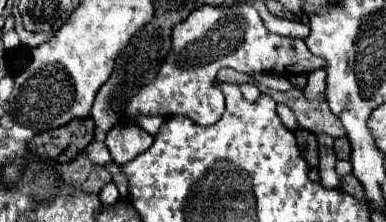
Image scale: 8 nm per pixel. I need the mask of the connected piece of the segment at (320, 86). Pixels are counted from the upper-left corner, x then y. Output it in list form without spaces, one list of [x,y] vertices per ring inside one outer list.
[[[324,69],[312,71],[307,76],[304,93],[307,99],[314,101],[324,97],[326,88],[326,72]]]

